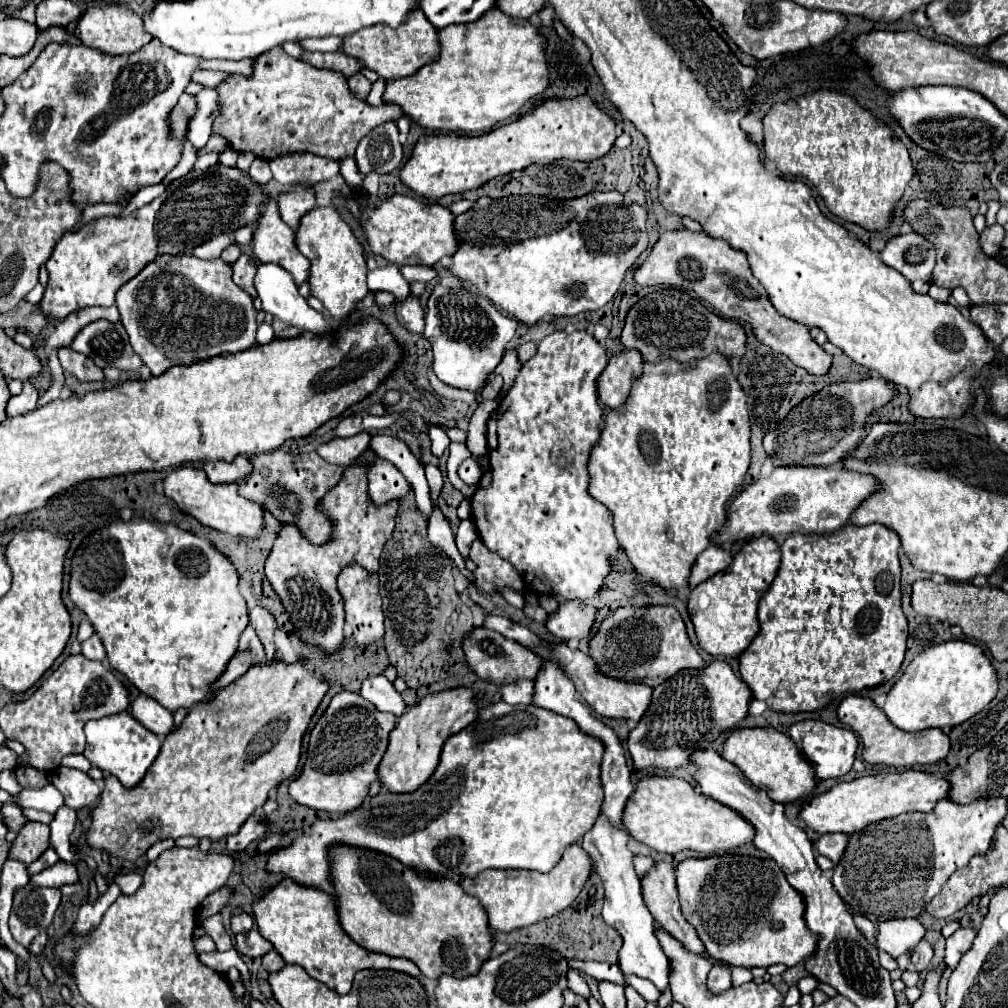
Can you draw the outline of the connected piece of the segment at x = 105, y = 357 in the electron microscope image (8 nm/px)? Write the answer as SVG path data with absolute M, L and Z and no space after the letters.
M90 322L78 332L70 348L90 356L90 360L94 360L94 364L100 368L114 366L120 370L138 370L142 366L142 360L128 342L122 322Z

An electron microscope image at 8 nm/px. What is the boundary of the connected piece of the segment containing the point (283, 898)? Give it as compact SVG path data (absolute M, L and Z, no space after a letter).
M284 878L252 902L252 912L258 924L258 932L274 944L274 950L286 960L286 964L302 966L312 978L328 984L332 990L346 994L352 988L354 974L364 968L390 968L416 976L424 982L418 966L406 958L392 958L386 954L376 954L358 946L350 936L338 926L334 898L314 886L300 886L294 880Z

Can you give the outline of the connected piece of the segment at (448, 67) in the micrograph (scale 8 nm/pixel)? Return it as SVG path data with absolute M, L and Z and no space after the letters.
M500 8L486 12L472 24L454 24L450 28L440 30L442 54L436 62L422 66L416 74L388 80L386 92L382 96L384 102L392 102L402 106L404 114L412 116L420 126L430 130L466 130L466 132L482 132L490 130L502 120L520 114L520 108L534 96L540 96L548 84L548 64L546 64L546 38L536 30L530 20L512 18L504 14Z

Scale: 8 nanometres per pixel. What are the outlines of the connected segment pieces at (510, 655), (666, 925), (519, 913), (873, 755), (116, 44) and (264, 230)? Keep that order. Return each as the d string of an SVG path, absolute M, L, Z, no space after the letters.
M476 628L470 632L470 636L464 638L464 654L466 654L466 662L470 664L470 668L486 682L496 684L496 686L506 686L512 682L518 682L522 678L526 680L534 680L534 676L538 676L538 672L542 670L544 660L534 654L530 648L526 650L526 646L504 638L498 632L490 632L486 628Z
M656 862L656 866L648 872L648 876L642 880L642 892L644 892L644 902L650 910L650 914L654 916L654 920L670 934L674 936L688 952L694 952L698 956L706 956L706 960L710 960L712 964L724 964L720 960L714 960L706 954L702 940L698 938L698 934L694 932L694 926L688 924L682 914L680 914L680 904L678 904L678 892L676 892L676 878L672 874L672 864L668 862Z
M572 844L570 848L566 848L560 862L550 872L488 870L476 878L462 876L460 886L466 894L480 896L480 902L488 914L488 922L492 930L512 932L512 930L530 926L538 920L556 916L558 912L568 908L584 888L590 870L592 870L590 856L578 844Z
M846 696L838 706L838 718L846 726L856 732L864 744L864 760L870 764L886 764L886 766L916 766L916 764L932 764L946 758L950 750L950 740L940 728L928 728L920 732L902 732L898 730L886 714L866 696Z
M98 6L86 10L74 34L82 40L84 46L96 48L104 54L132 54L152 40L152 36L142 28L142 18L126 6Z
M268 200L266 210L260 216L258 230L252 238L252 248L260 262L274 262L288 270L296 286L308 280L310 260L306 260L296 248L296 234L282 222L276 200Z

